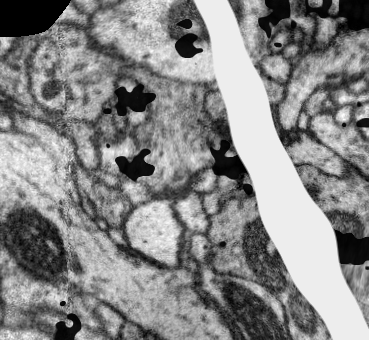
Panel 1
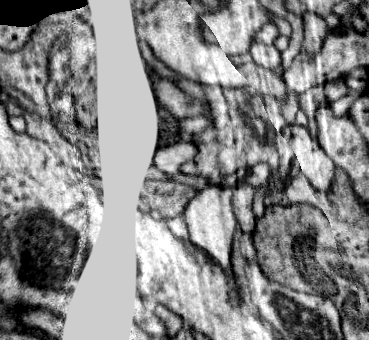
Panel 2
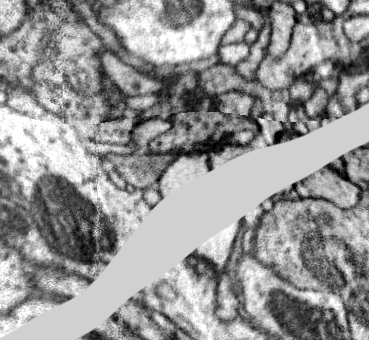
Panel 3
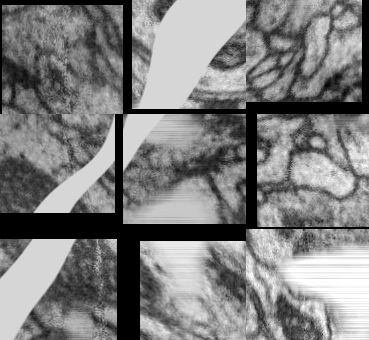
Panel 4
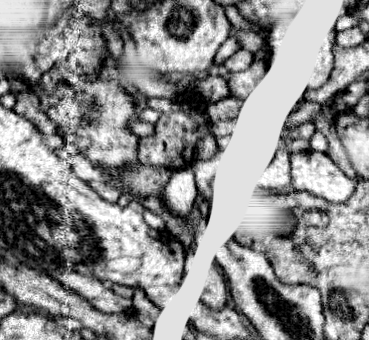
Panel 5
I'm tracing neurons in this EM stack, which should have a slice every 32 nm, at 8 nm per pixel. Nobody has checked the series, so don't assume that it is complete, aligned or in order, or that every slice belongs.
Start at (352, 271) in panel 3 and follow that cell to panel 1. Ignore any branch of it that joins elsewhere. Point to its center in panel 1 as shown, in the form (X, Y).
(255, 238)

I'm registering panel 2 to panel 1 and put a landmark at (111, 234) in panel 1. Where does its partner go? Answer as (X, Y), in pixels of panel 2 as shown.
(167, 223)

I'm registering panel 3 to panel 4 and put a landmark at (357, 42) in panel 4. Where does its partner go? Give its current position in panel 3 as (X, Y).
(319, 40)

